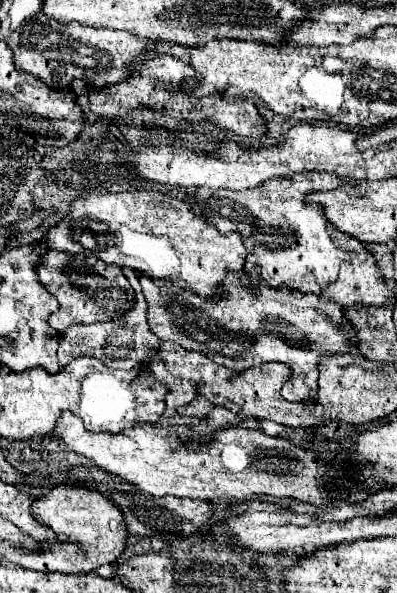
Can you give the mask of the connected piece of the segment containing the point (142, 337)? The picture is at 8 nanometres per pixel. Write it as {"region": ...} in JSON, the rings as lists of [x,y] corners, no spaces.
{"region":[[[123,269],[125,277],[131,281],[133,289],[139,289],[139,294],[135,294],[135,305],[129,313],[105,321],[105,323],[93,323],[93,325],[75,325],[63,331],[61,341],[59,341],[59,363],[67,365],[71,359],[87,355],[103,361],[105,365],[113,365],[119,369],[133,369],[139,363],[147,361],[151,357],[151,349],[159,345],[159,339],[155,341],[155,335],[149,329],[147,321],[148,305],[139,285],[139,275],[133,269]]]}

